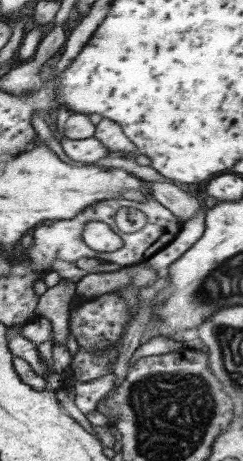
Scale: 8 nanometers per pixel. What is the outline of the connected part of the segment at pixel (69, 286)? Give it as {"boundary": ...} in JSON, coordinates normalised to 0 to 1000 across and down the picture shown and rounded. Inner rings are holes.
{"boundary":[[[251,605],[243,614],[181,640],[165,640],[140,683],[202,694],[218,744],[267,751],[280,729],[280,696],[292,688],[300,646],[321,642],[317,614],[288,605]]]}

